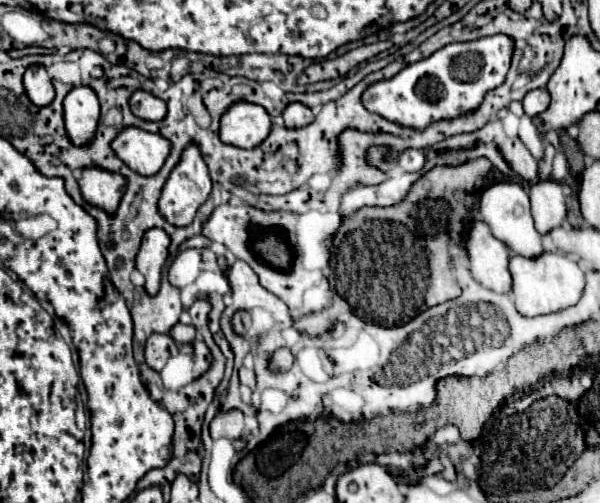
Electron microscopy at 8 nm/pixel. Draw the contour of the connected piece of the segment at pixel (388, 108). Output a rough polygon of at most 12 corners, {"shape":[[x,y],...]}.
{"shape":[[504,34],[448,44],[370,84],[362,104],[410,128],[478,108],[504,82]]}

